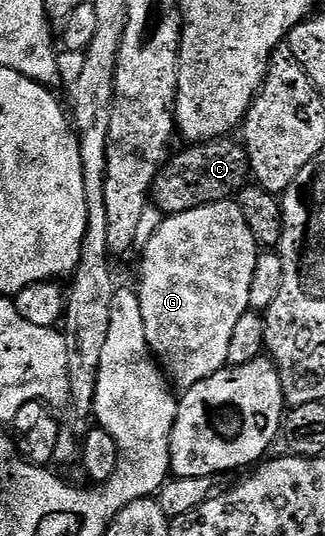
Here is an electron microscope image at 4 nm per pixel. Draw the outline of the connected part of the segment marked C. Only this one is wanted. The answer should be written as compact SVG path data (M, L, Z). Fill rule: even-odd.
M223 137L195 147L187 148L183 155L175 154L159 171L152 192L152 203L162 211L163 216L179 215L190 209L203 207L209 203L225 203L233 200L251 178L250 158L241 142L233 143L233 138Z

